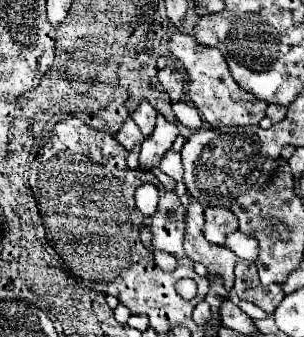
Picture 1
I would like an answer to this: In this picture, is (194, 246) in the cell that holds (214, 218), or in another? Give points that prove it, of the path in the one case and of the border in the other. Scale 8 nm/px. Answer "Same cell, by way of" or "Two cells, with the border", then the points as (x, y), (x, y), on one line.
Two cells, with the border (204, 208), (205, 226), (203, 233), (205, 234), (205, 239), (213, 245), (225, 246)

